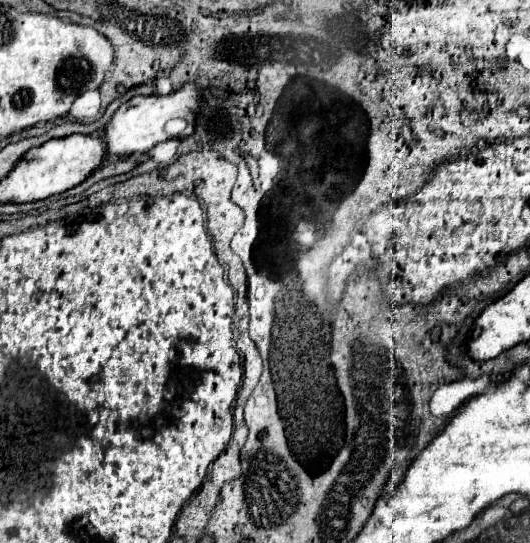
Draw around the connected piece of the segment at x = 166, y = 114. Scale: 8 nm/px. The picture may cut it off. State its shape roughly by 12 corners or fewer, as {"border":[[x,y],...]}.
{"border":[[199,94],[135,96],[103,128],[107,156],[195,130]]}

